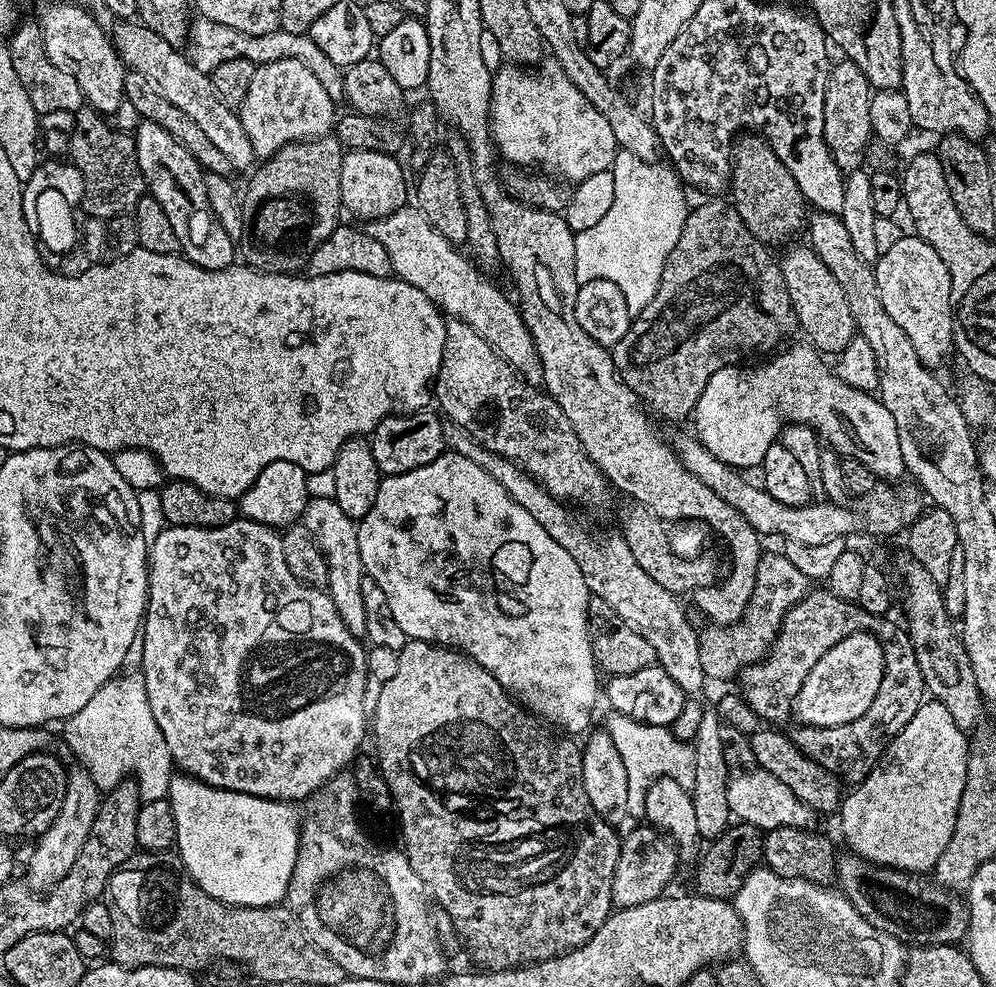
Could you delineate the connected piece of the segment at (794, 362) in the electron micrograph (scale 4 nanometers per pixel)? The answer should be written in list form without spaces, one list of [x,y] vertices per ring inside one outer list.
[[[801,342],[793,348],[787,348],[776,354],[781,356],[773,355],[768,358],[773,360],[765,359],[761,368],[733,366],[719,368],[712,375],[710,382],[706,382],[706,390],[702,390],[702,398],[698,398],[694,413],[694,432],[700,444],[706,446],[706,450],[710,450],[714,458],[726,462],[731,468],[759,468],[766,458],[766,450],[770,450],[770,446],[777,443],[785,422],[807,424],[808,427],[818,430],[819,439],[829,449],[835,450],[841,457],[857,460],[876,477],[884,479],[885,476],[888,482],[892,482],[895,476],[903,477],[906,469],[902,446],[898,446],[898,426],[894,426],[894,418],[890,415],[890,410],[886,410],[884,403],[871,391],[854,389],[840,380],[835,371],[824,365],[825,357],[811,344]]]

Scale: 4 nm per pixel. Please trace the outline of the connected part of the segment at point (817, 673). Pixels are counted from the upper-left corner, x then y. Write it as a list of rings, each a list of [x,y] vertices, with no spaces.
[[[868,632],[848,635],[814,664],[793,700],[793,717],[801,725],[829,728],[860,718],[877,697],[885,670],[884,647]]]

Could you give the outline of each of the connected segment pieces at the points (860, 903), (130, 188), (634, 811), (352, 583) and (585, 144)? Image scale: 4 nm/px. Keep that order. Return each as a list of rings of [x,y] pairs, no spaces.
[[[855,854],[847,855],[836,861],[838,888],[870,926],[903,940],[908,946],[959,945],[967,937],[968,905],[957,893],[948,891],[927,875],[903,872],[872,864]]]
[[[87,106],[79,108],[75,112],[76,125],[67,137],[70,163],[81,174],[81,182],[84,189],[81,190],[79,207],[84,207],[85,217],[93,216],[105,222],[113,220],[116,216],[131,213],[136,207],[136,203],[146,194],[144,175],[138,166],[138,154],[136,153],[136,142],[131,135],[119,132],[116,128],[111,128],[107,124],[105,117],[99,112]]]
[[[610,716],[604,726],[607,731],[611,731],[615,748],[626,765],[629,817],[644,816],[644,796],[655,780],[661,780],[665,776],[684,788],[691,789],[694,782],[694,750],[691,743],[684,743],[676,738],[671,727],[643,724],[633,720],[631,716]]]
[[[311,497],[305,506],[302,522],[318,542],[328,567],[327,594],[334,602],[342,622],[355,636],[363,637],[366,630],[366,610],[362,606],[362,578],[365,576],[362,566],[362,554],[358,550],[357,521],[344,513],[336,499],[330,497]]]
[[[552,58],[545,59],[535,70],[509,62],[495,69],[488,125],[492,128],[492,143],[497,153],[503,159],[505,156],[509,165],[531,166],[569,182],[579,182],[599,172],[609,171],[618,151],[610,122],[606,122],[606,118],[594,107],[590,98],[586,98],[586,94],[582,94],[582,90],[574,86],[571,78]]]

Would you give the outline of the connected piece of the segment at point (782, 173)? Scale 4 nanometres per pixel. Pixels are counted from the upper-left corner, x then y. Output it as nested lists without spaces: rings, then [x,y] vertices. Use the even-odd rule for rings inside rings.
[[[744,134],[735,141],[732,148],[731,192],[730,203],[738,210],[742,222],[746,222],[750,234],[754,234],[754,238],[760,239],[764,245],[787,245],[795,232],[805,231],[806,201],[802,190],[798,182],[794,182],[794,174],[786,170],[786,162],[778,158],[763,135]]]

